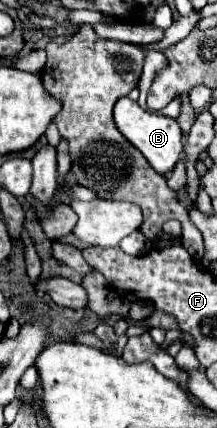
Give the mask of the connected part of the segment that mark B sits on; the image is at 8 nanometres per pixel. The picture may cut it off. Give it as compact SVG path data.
M123 97L115 105L115 123L123 131L123 135L145 155L145 159L151 163L151 167L159 175L167 175L175 167L175 163L181 159L183 137L181 137L181 127L175 119L145 111L139 107L139 103L131 101L129 97Z

